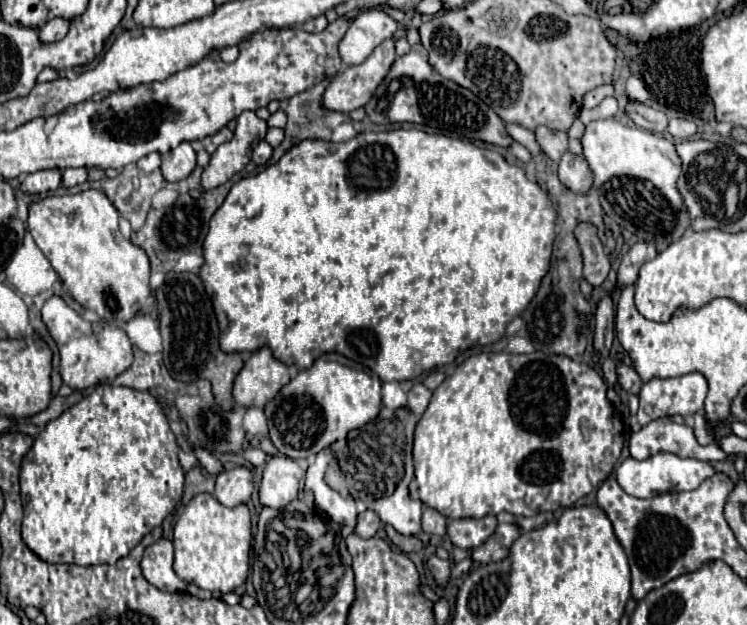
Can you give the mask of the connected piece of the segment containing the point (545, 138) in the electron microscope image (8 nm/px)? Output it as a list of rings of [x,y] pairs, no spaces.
[[[538,127],[536,139],[542,151],[554,161],[560,161],[560,157],[568,151],[568,135],[564,131],[552,131],[548,127]]]

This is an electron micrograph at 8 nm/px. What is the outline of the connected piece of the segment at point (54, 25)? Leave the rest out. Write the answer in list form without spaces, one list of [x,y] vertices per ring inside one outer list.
[[[56,17],[56,19],[48,21],[44,27],[40,27],[38,37],[42,37],[42,41],[46,41],[46,43],[60,41],[68,33],[68,27],[70,27],[70,21]]]

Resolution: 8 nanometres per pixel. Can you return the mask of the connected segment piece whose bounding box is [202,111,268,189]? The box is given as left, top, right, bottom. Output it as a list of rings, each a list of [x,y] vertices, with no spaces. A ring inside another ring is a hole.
[[[246,111],[236,119],[236,131],[232,141],[222,143],[212,155],[208,167],[202,173],[204,189],[216,189],[236,175],[252,155],[252,147],[264,139],[268,131],[266,121],[256,117],[254,111]]]

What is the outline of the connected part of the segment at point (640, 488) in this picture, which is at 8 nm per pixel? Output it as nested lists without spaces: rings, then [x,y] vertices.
[[[656,453],[644,461],[638,459],[624,459],[616,469],[616,479],[620,487],[632,495],[632,497],[652,497],[656,493],[668,493],[668,491],[690,491],[696,489],[706,477],[712,477],[714,469],[710,463],[698,461],[698,459],[682,459],[672,453]]]

